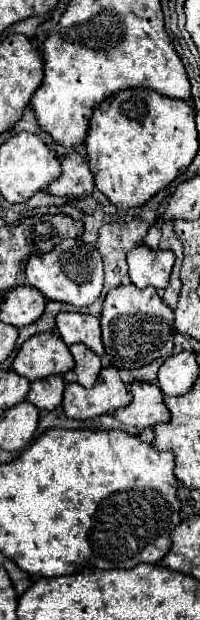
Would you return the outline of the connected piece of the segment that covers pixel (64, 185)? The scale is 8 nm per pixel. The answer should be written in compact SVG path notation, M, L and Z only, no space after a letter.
M77 152L61 158L61 176L47 188L47 192L53 196L69 196L69 198L81 198L91 194L93 190L95 184L87 160Z

